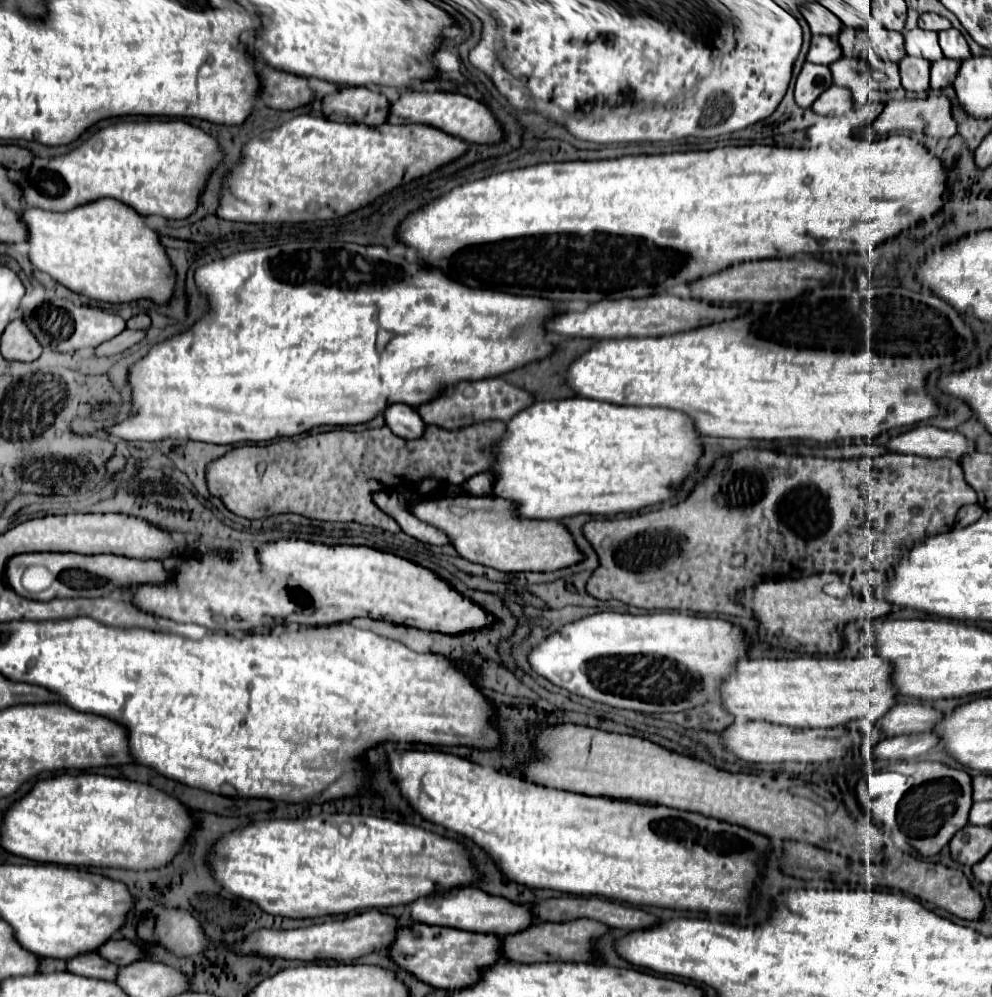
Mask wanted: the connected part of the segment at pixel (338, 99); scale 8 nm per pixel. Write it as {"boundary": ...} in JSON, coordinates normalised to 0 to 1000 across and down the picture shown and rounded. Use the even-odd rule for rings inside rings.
{"boundary":[[[368,87],[344,89],[326,97],[326,115],[338,123],[366,123],[382,127],[390,123],[392,99]]]}

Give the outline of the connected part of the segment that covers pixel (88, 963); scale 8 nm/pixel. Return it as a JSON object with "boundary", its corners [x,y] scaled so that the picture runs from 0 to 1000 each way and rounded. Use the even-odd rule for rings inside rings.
{"boundary":[[[88,956],[88,958],[78,958],[74,962],[68,962],[68,970],[76,978],[104,982],[104,984],[114,984],[118,982],[120,976],[120,970],[104,962],[100,956]]]}

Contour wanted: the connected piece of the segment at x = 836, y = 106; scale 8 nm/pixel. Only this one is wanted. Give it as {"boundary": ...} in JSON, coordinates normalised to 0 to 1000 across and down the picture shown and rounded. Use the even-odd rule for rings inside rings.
{"boundary":[[[840,85],[820,103],[820,111],[826,115],[850,115],[860,107],[860,95],[856,89]]]}

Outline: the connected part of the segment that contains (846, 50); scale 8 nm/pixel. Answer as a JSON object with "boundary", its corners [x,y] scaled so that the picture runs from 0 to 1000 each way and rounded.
{"boundary":[[[850,27],[848,33],[846,33],[846,45],[848,45],[848,49],[850,49],[850,55],[854,55],[854,57],[868,57],[870,41],[866,39],[864,29]]]}

